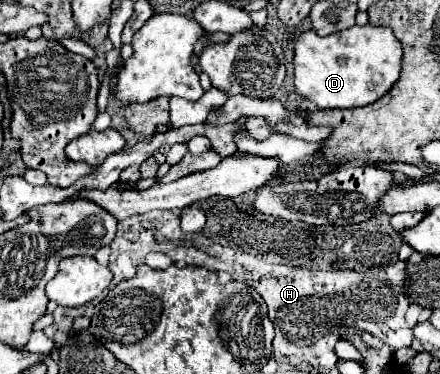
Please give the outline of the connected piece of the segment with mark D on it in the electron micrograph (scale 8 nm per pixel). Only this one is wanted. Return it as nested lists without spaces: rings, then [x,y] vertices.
[[[370,23],[362,27],[354,25],[328,37],[320,37],[314,31],[306,31],[296,41],[294,85],[304,99],[310,99],[320,109],[348,109],[370,105],[392,89],[392,85],[400,77],[400,71],[402,71],[402,43],[394,37],[390,27],[374,27]]]

